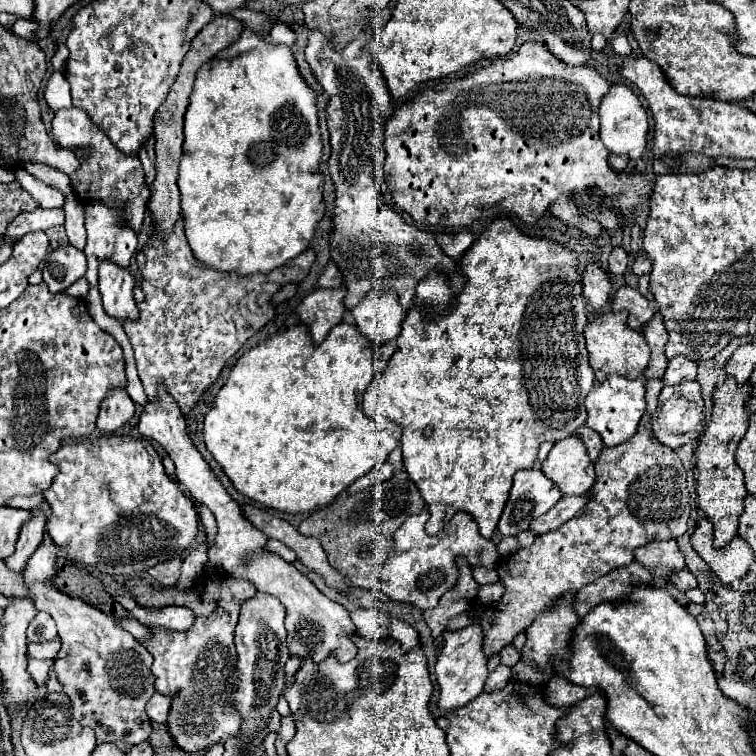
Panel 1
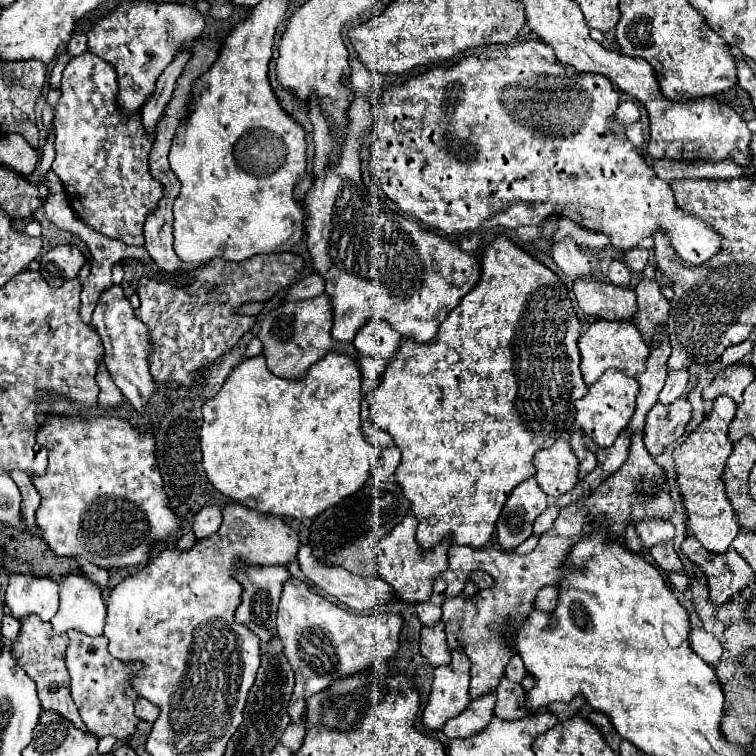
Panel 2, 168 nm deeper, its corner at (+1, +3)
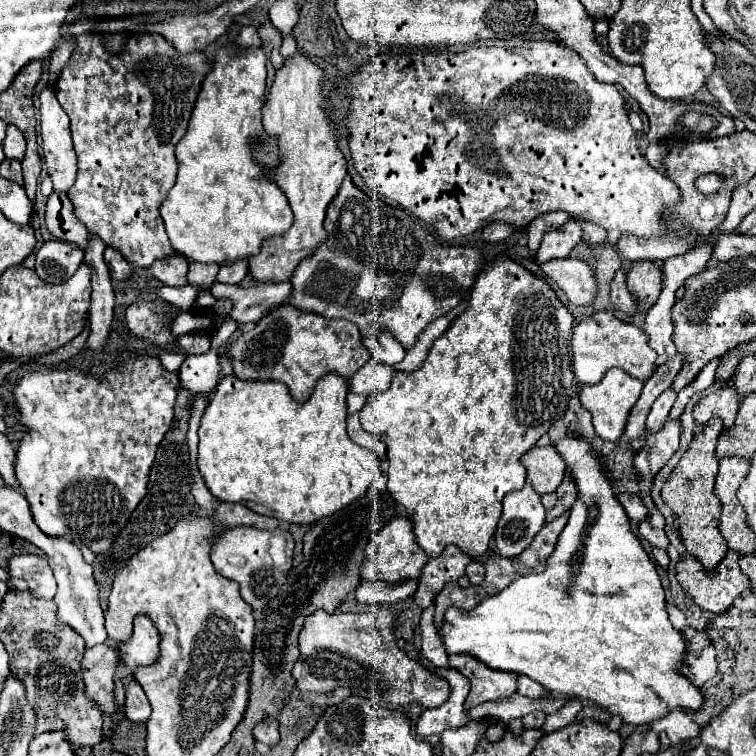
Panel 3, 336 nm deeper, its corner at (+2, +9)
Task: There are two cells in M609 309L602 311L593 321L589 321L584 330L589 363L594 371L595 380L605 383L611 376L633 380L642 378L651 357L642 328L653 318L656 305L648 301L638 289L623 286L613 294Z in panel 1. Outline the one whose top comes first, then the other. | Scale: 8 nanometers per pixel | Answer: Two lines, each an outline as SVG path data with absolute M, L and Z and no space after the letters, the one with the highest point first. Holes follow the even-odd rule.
M623 286L613 294L609 309L613 312L627 312L630 329L642 332L642 328L653 318L656 305L648 301L638 289Z
M606 310L586 325L584 330L586 349L596 382L605 383L611 376L622 376L633 380L642 378L648 368L650 349L642 332L630 329L628 318L627 312Z

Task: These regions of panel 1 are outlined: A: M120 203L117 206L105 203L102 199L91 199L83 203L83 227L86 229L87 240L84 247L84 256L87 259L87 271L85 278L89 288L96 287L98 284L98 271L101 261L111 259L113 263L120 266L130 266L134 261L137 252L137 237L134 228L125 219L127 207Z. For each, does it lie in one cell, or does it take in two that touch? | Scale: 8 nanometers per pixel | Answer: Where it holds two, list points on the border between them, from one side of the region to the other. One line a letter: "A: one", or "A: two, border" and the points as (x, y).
A: one

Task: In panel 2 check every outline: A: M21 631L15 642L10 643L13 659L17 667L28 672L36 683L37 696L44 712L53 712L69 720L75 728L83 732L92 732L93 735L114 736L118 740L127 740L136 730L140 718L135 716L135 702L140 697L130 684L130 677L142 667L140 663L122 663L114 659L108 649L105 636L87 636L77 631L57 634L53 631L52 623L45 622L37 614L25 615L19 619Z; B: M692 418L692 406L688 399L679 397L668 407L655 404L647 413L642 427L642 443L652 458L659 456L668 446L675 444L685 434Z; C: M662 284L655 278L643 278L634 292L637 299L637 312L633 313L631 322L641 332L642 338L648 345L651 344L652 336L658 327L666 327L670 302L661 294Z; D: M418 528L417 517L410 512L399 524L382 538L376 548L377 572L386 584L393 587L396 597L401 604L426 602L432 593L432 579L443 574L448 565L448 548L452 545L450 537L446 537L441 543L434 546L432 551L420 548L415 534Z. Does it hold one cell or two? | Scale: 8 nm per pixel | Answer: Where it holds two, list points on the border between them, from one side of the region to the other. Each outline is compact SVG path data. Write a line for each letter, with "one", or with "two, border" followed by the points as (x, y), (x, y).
A: two, border (67, 633), (68, 643), (64, 660), (69, 675), (70, 696), (88, 730)
B: one
C: one
D: one

